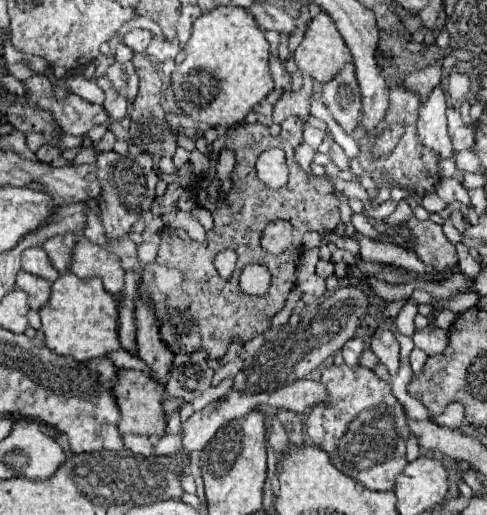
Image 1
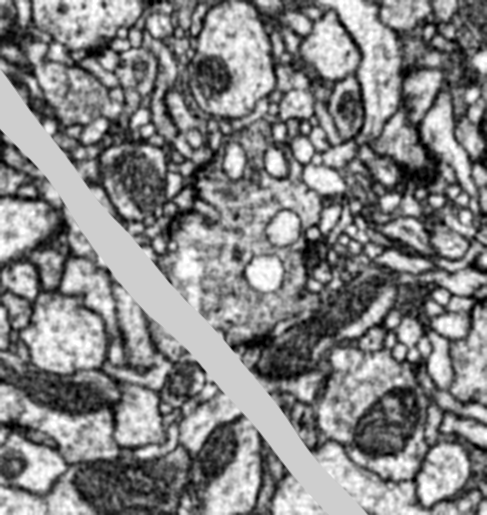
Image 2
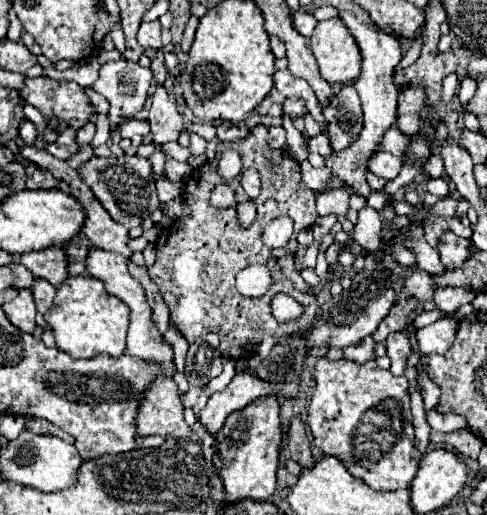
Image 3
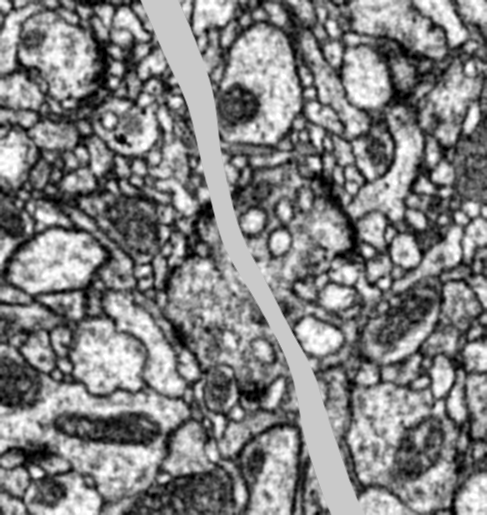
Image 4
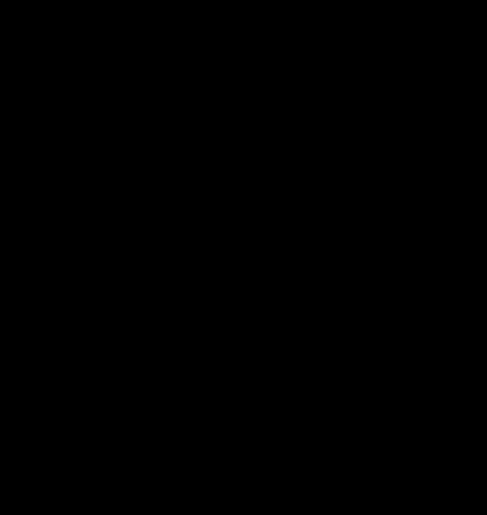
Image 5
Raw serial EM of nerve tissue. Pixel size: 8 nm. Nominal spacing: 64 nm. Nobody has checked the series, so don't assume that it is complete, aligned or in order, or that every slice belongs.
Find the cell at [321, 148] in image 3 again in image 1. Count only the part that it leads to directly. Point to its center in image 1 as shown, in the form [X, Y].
[313, 137]

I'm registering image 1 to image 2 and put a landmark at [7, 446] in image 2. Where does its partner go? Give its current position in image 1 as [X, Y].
[16, 438]

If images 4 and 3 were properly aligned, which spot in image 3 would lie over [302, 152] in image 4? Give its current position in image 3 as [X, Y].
[271, 126]

